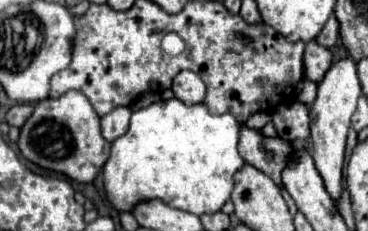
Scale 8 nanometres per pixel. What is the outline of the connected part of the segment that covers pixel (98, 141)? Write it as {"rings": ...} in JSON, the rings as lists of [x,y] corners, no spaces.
{"rings":[[[76,90],[52,100],[36,102],[32,116],[20,128],[18,148],[22,156],[46,170],[60,172],[78,184],[88,184],[102,170],[110,154],[110,142],[100,132],[100,116],[92,108],[90,100]]]}

